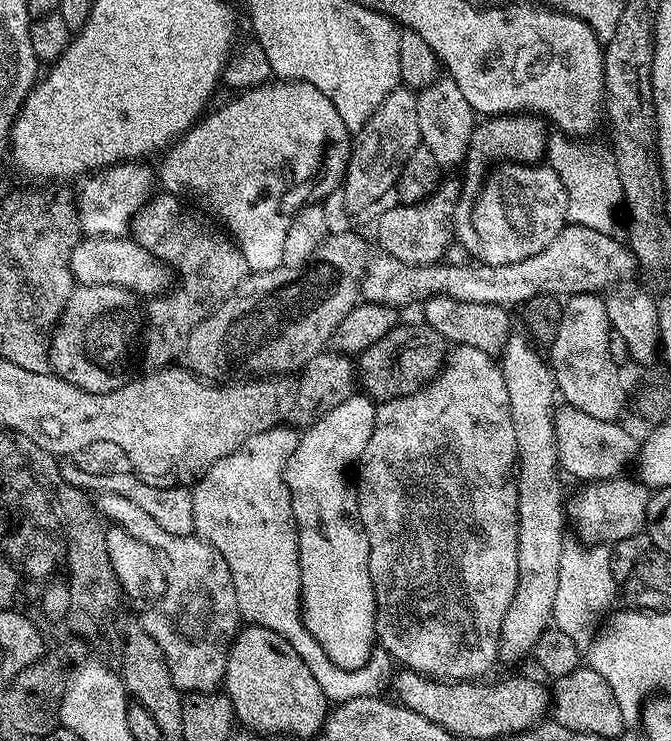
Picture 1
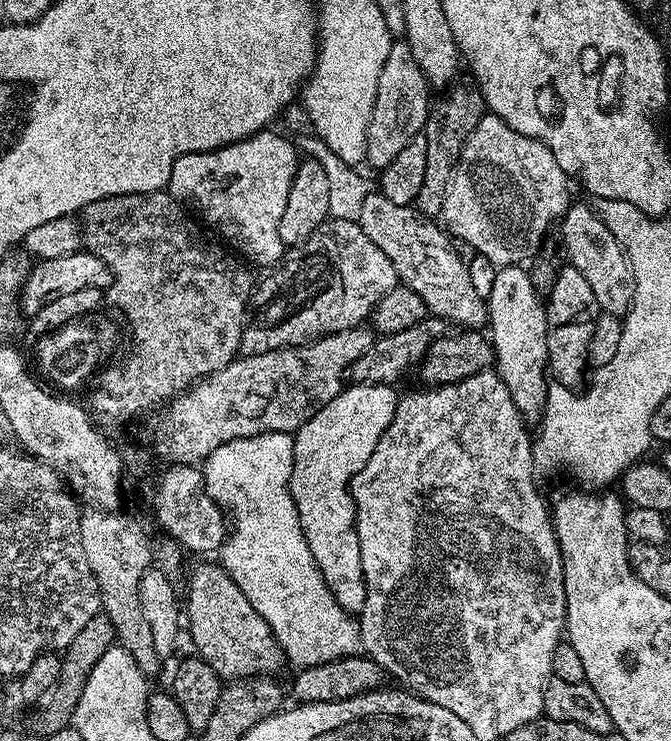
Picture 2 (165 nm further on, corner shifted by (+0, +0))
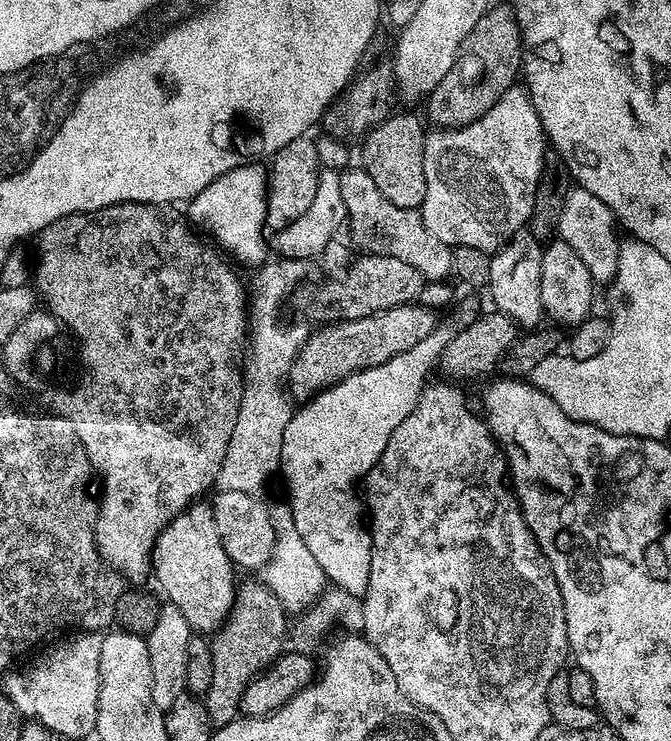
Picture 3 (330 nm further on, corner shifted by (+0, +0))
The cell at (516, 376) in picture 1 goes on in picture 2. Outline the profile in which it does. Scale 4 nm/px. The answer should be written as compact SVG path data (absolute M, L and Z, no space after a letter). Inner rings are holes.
M504 266L496 273L488 305L487 327L492 328L490 339L494 353L494 368L499 372L514 406L518 406L525 421L539 421L544 411L550 376L548 373L548 351L546 334L548 333L548 313L541 293L534 290L530 282L528 268L524 266Z

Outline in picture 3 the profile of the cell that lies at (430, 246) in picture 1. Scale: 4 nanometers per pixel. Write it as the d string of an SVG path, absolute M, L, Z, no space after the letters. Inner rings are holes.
M507 3L504 4L497 8L496 5L489 7L482 18L474 22L474 30L470 30L470 34L462 38L462 46L458 50L454 66L450 66L450 74L446 74L446 78L442 78L442 82L438 82L436 89L426 98L427 119L432 119L437 129L461 128L482 118L482 114L486 114L486 110L490 110L494 102L498 102L498 98L502 98L502 94L506 94L506 90L517 83L518 73L522 68L522 33L515 11Z

